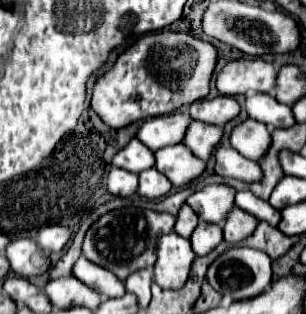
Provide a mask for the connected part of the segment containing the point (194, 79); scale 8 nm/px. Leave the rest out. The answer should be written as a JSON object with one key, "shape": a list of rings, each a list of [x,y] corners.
{"shape":[[[157,31],[129,45],[111,69],[93,85],[91,109],[111,129],[123,129],[139,119],[173,113],[209,95],[209,81],[217,65],[217,49],[189,33]]]}

